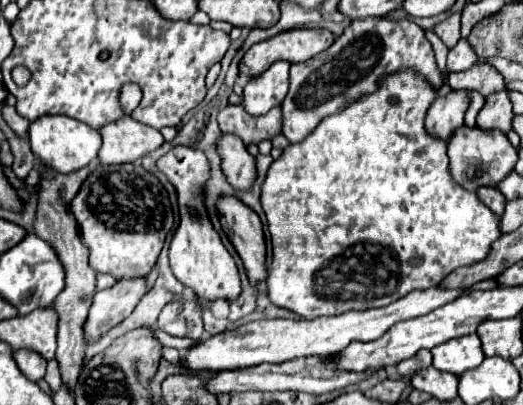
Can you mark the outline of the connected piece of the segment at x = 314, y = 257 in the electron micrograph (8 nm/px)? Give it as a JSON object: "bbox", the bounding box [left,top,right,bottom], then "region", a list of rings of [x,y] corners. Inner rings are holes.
{"bbox":[260,70,500,320],"region":[[[400,70],[398,74],[390,74],[386,80],[380,82],[380,88],[372,92],[370,96],[362,96],[354,104],[350,104],[346,110],[326,116],[320,126],[302,142],[290,144],[284,148],[282,156],[272,162],[268,168],[268,174],[262,182],[260,202],[268,220],[268,232],[272,242],[272,264],[268,268],[268,298],[274,306],[286,308],[296,312],[298,316],[312,320],[318,316],[338,316],[350,310],[370,310],[380,308],[396,302],[398,298],[404,298],[406,294],[414,290],[428,290],[432,286],[438,286],[452,270],[460,266],[470,266],[486,258],[490,252],[490,246],[500,236],[498,220],[494,212],[490,212],[474,192],[464,190],[458,186],[448,170],[448,154],[446,154],[446,142],[434,142],[430,134],[424,130],[424,116],[430,108],[432,100],[436,98],[436,90],[418,74],[412,74],[410,70]]]}

